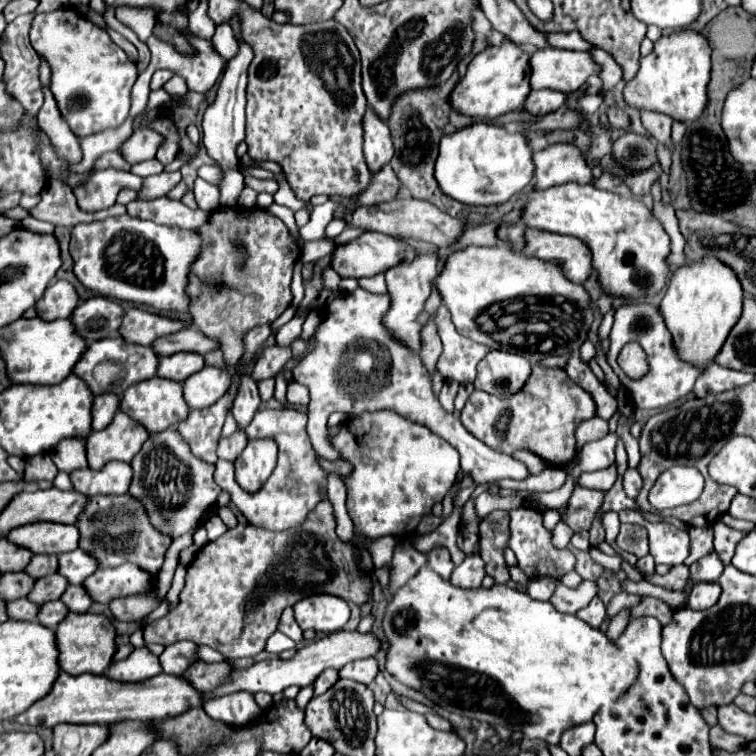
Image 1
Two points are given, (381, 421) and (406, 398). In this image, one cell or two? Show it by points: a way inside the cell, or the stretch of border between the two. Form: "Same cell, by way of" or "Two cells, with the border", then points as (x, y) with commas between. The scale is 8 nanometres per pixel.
Two cells, with the border (354, 417), (361, 415), (363, 412), (373, 413), (392, 410), (395, 414), (420, 424)

